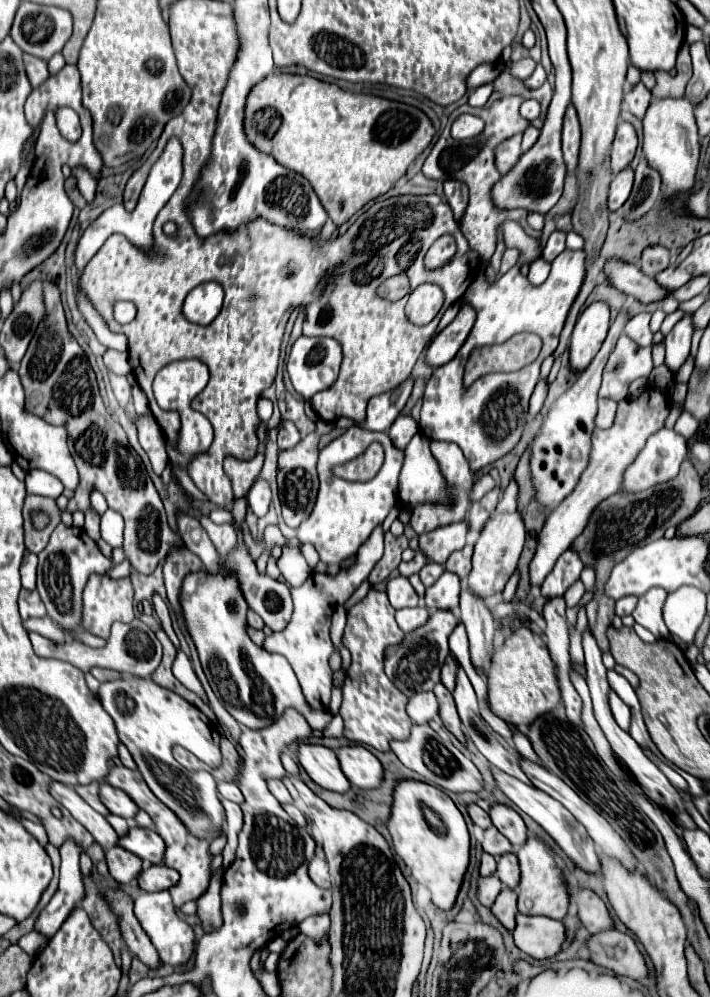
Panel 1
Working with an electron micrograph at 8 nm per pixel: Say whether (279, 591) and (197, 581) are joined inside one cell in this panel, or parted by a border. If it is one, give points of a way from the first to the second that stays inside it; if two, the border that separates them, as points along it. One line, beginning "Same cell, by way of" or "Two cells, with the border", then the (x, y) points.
Two cells, with the border (225, 566), (237, 575), (241, 590), (244, 591), (250, 609)

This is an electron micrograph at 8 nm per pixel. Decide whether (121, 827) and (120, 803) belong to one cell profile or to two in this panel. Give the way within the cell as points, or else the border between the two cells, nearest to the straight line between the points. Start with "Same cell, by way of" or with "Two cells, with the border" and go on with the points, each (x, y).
Two cells, with the border (112, 813), (114, 815), (121, 816), (121, 818), (126, 818), (131, 823)

